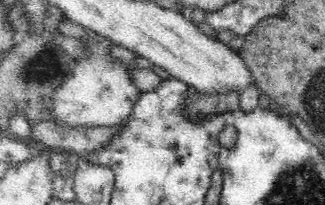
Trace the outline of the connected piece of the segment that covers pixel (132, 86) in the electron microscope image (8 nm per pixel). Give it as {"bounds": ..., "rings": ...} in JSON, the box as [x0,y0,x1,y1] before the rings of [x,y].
{"bounds":[50,29,143,128],"rings":[[[90,29],[87,32],[91,37],[83,44],[89,57],[74,59],[69,75],[53,91],[50,117],[53,121],[71,128],[119,125],[130,117],[134,103],[143,91],[136,88],[136,83],[128,73],[131,65],[126,66],[109,56],[108,49],[114,43]]]}

